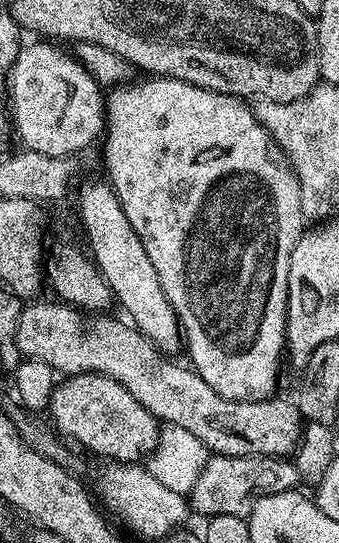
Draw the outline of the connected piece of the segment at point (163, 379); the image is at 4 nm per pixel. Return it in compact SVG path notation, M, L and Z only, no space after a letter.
M31 302L24 307L23 312L20 314L20 322L17 324L17 349L23 358L45 362L50 368L54 368L56 373L66 374L67 376L75 376L78 372L101 372L104 376L113 378L118 384L125 386L125 390L129 390L129 394L133 394L133 398L137 398L137 402L141 402L141 406L145 406L145 410L152 412L156 420L172 424L173 426L181 426L181 430L189 430L189 434L197 434L197 438L201 438L201 442L207 447L208 453L216 456L281 456L287 458L299 447L299 439L303 436L303 425L305 421L303 415L299 412L298 403L291 401L290 404L287 400L279 400L280 398L269 400L230 400L221 394L217 394L217 390L213 390L213 386L209 386L209 382L205 382L205 378L198 376L194 368L188 366L186 363L183 363L184 365L174 364L171 361L174 359L168 358L164 353L160 352L146 336L140 334L138 328L124 322L122 319L120 319L121 321L114 320L113 317L107 316L111 314L99 314L91 318L86 328L83 325L84 313L78 308L72 308L71 305L62 302L54 302L55 304L35 303L39 302Z

